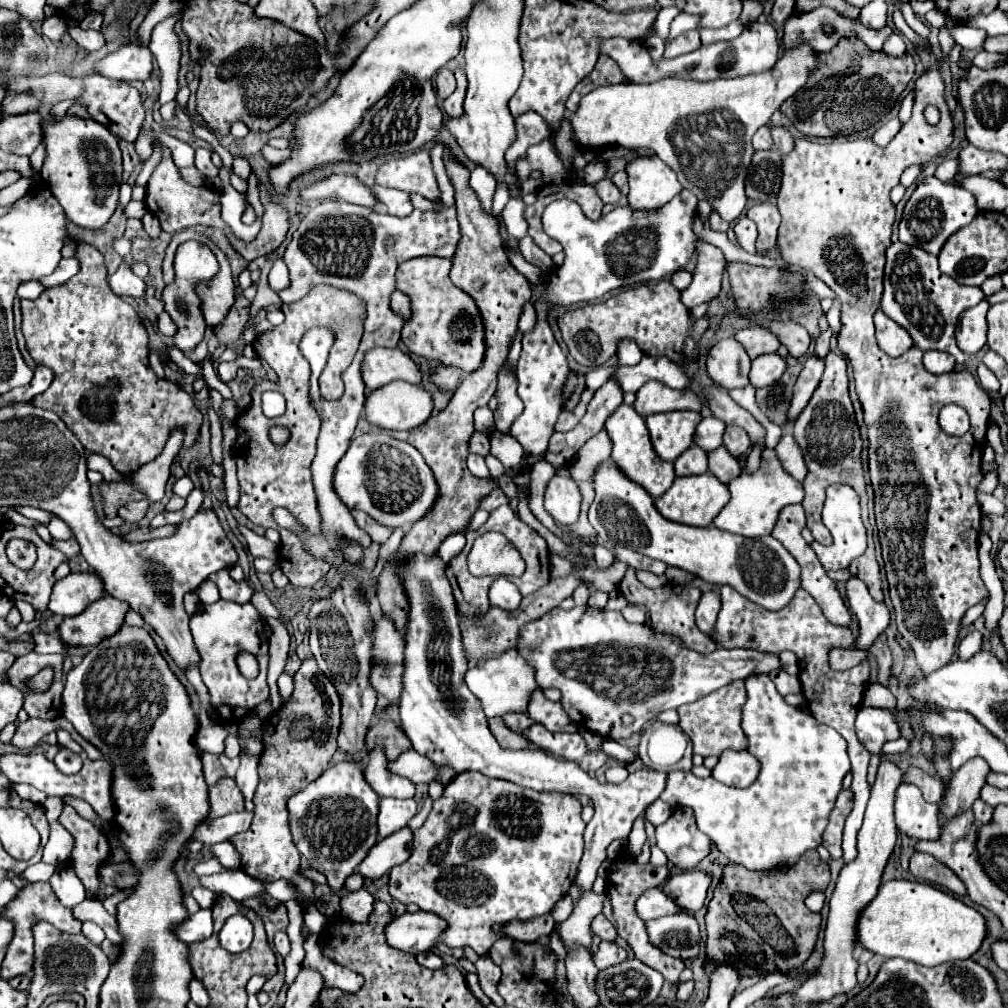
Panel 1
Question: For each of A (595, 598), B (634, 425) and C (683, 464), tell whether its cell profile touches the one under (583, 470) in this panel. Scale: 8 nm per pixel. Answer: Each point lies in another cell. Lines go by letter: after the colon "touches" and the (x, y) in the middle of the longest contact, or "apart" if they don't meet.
A: apart
B: touches (610, 442)
C: apart

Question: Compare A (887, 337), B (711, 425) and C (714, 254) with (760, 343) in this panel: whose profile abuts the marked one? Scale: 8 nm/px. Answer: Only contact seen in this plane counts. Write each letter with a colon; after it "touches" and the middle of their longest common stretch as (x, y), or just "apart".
A: apart
B: apart
C: apart

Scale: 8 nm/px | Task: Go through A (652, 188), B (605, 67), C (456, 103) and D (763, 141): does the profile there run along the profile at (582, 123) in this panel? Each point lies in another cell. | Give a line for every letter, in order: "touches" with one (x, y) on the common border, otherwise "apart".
A: touches (670, 168)
B: touches (593, 90)
C: apart
D: touches (754, 135)

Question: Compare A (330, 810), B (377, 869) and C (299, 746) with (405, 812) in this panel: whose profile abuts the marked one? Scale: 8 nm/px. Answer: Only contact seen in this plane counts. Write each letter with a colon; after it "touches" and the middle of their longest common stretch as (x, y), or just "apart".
A: touches (376, 819)
B: touches (393, 832)
C: apart

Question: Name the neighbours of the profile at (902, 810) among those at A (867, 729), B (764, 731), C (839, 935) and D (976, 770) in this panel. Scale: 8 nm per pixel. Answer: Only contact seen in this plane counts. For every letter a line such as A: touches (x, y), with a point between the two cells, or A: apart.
A: apart
B: apart
C: touches (894, 810)
D: touches (939, 811)

